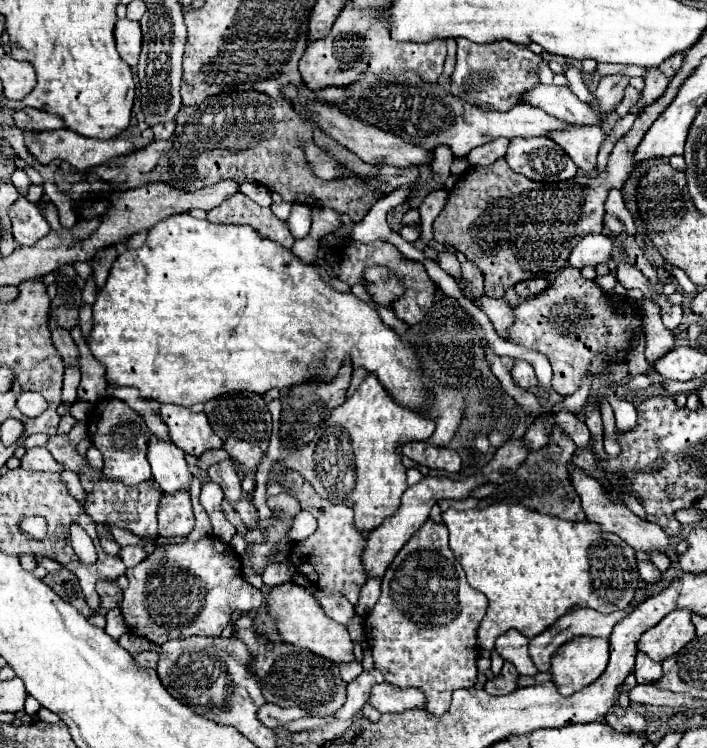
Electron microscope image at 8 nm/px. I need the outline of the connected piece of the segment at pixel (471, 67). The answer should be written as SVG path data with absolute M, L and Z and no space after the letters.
M456 38L456 44L458 54L456 68L452 72L452 94L470 104L488 110L508 110L520 102L520 92L524 92L524 88L532 88L532 84L538 84L536 68L542 58L530 52L526 46L518 46L508 40L474 44L466 38Z

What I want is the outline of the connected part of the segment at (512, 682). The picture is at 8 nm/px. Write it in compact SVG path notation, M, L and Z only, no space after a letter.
M504 660L504 668L502 668L502 674L496 678L496 686L498 688L484 688L488 694L492 696L502 696L502 694L508 694L512 690L516 690L516 680L518 680L518 672L510 672L512 670L512 662L506 662Z

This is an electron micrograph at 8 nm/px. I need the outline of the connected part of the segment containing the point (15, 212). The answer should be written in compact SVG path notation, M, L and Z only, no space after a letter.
M20 196L10 206L10 220L12 220L12 234L18 244L30 246L50 232L50 226L40 214L40 208L30 204L24 196Z

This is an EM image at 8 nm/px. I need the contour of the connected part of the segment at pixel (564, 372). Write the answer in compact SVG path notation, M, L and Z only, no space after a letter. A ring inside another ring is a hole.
M566 266L560 270L552 286L542 294L524 298L518 306L512 306L514 324L508 328L508 340L530 350L544 354L554 370L552 388L558 394L574 394L580 384L590 378L590 400L600 404L600 398L610 386L608 372L614 362L624 362L632 350L634 338L642 328L642 314L636 302L628 296L612 300L594 280L586 280L580 270ZM596 354L604 354L604 370L586 376L588 366Z

